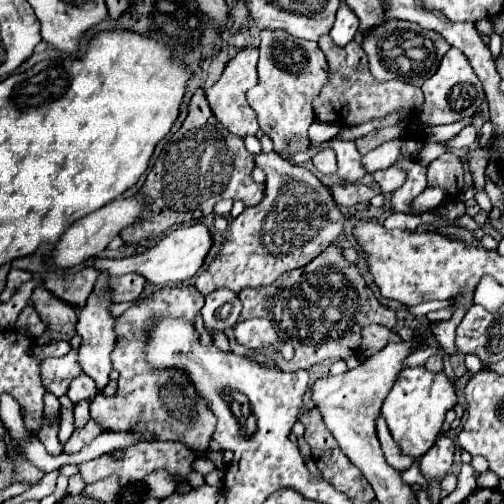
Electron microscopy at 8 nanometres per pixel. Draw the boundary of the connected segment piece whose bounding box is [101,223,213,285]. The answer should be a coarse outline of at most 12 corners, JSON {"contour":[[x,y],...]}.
{"contour":[[205,223],[167,233],[143,255],[101,263],[175,285],[199,273],[213,247]]}

